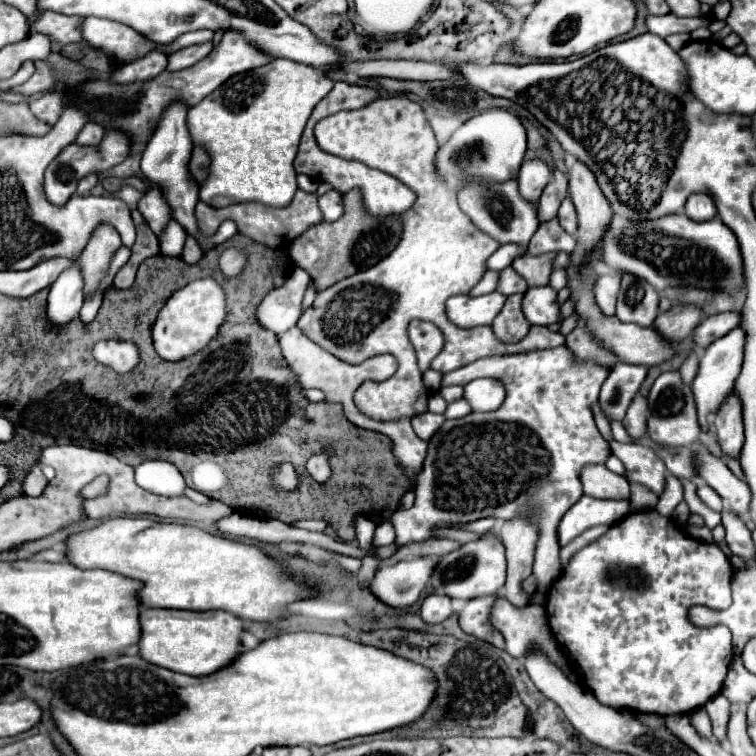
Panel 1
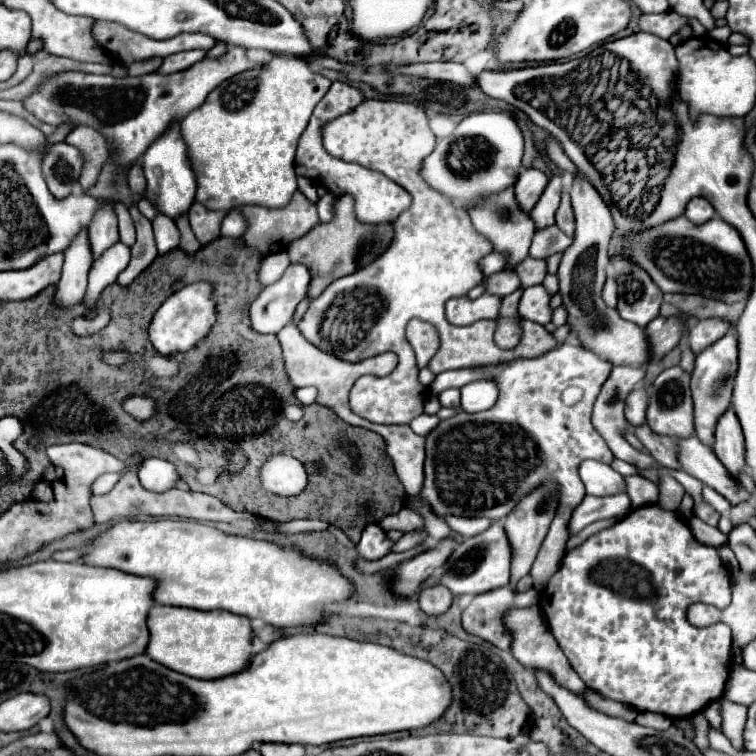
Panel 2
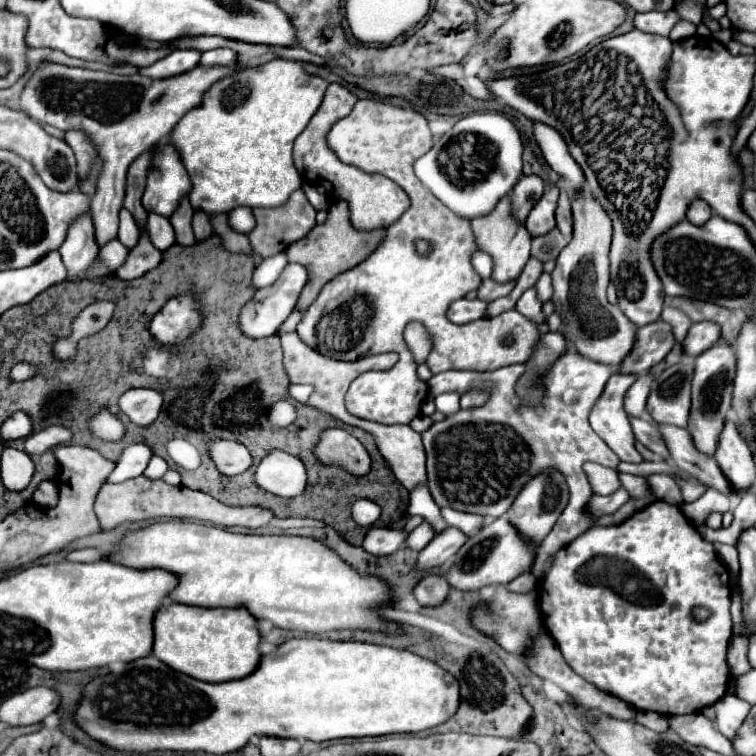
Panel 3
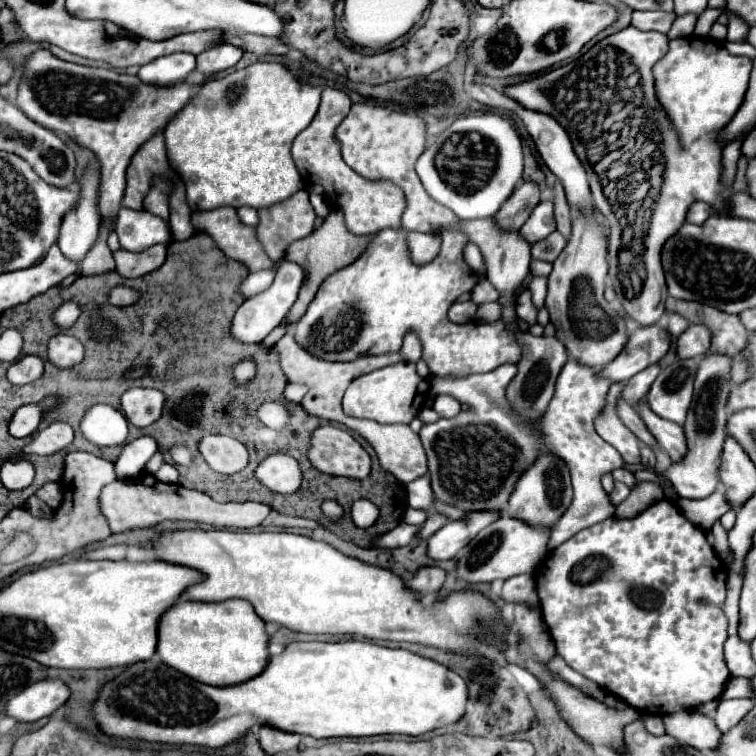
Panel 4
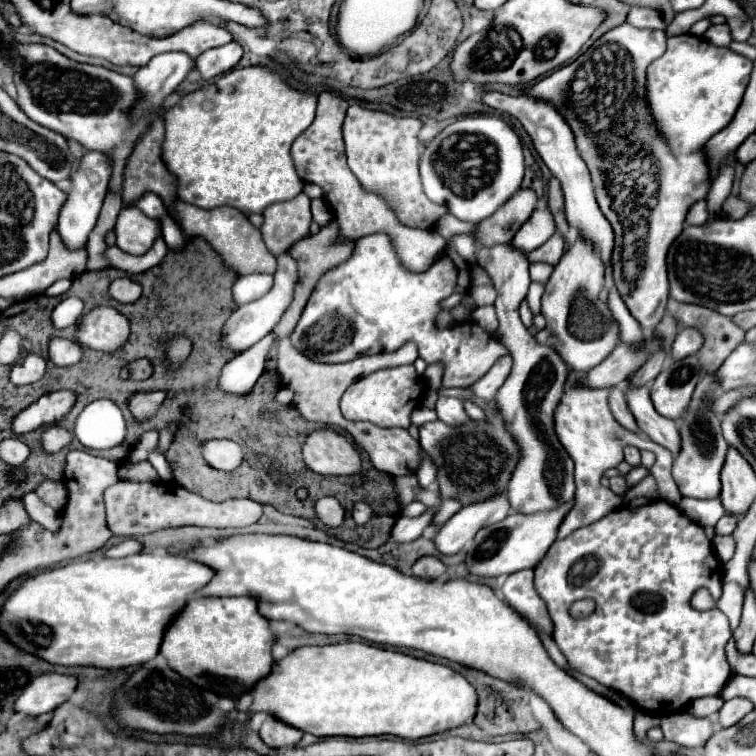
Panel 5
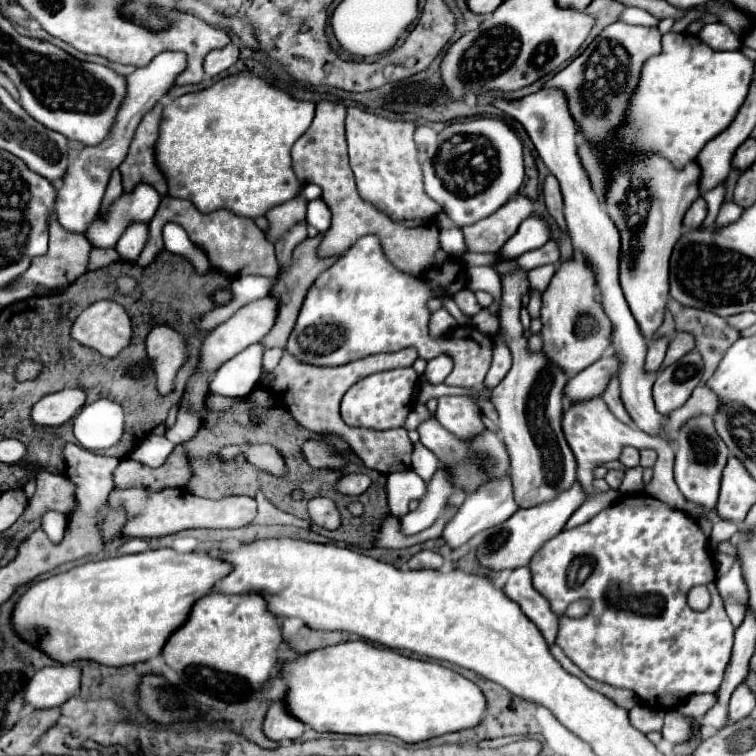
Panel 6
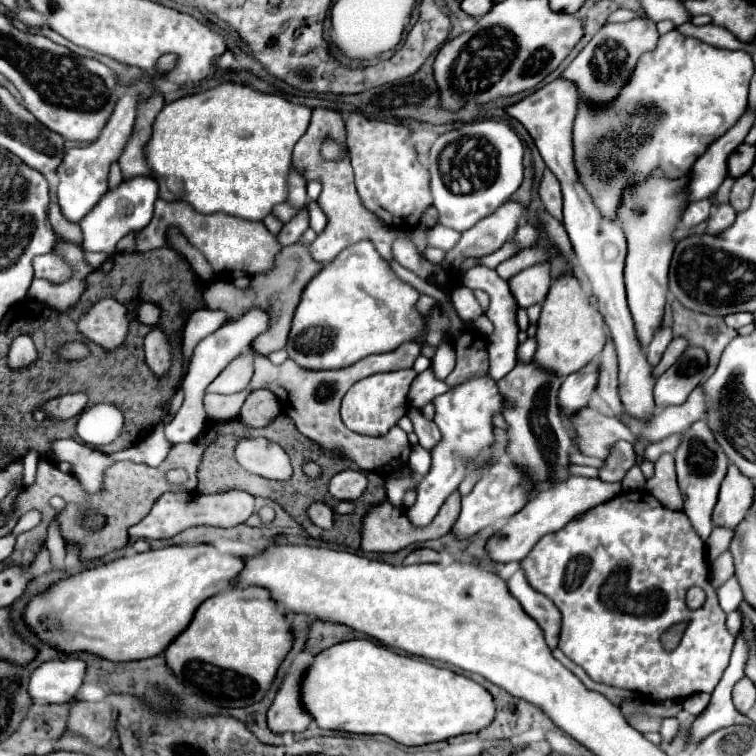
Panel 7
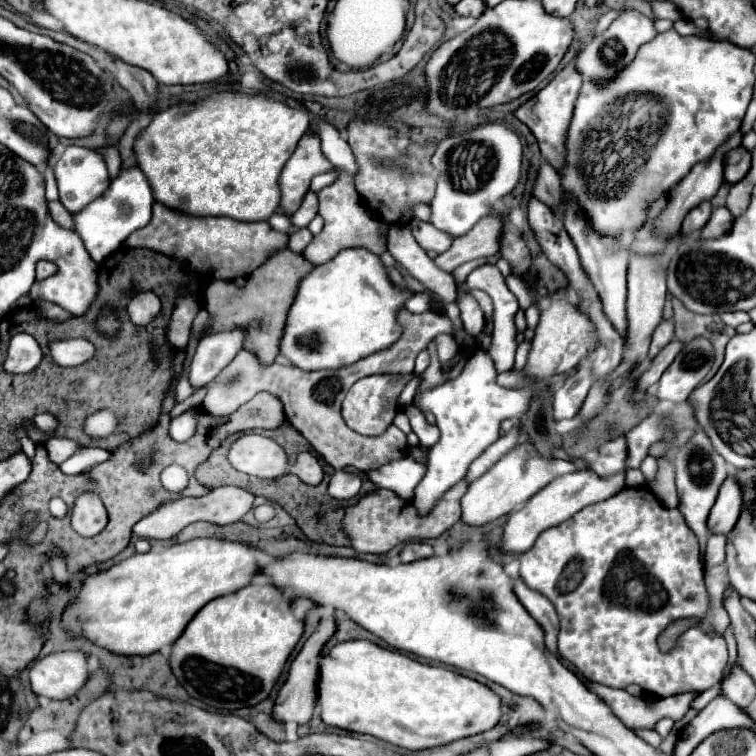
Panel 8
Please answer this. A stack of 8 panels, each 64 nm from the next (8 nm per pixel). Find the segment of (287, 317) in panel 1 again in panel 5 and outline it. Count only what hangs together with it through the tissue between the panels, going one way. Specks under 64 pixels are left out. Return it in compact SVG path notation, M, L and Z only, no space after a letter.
M284 252L284 256L278 256L278 270L274 272L274 286L270 288L268 294L264 294L262 298L242 304L224 324L224 338L222 338L222 346L228 346L232 350L246 350L252 344L256 344L258 340L262 340L268 332L274 330L274 326L280 322L282 314L286 312L286 308L292 302L294 296L294 288L298 282L298 266L292 260L292 256L288 252Z

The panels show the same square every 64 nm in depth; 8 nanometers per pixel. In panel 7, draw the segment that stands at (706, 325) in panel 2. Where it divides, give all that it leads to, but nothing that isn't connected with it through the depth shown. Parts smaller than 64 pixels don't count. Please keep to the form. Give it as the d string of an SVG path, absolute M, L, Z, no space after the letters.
M674 338L674 340L668 344L668 348L666 348L662 360L660 360L660 364L654 366L654 376L660 376L662 372L666 372L666 368L670 368L670 366L684 354L686 348L688 348L688 340L686 340L686 338Z

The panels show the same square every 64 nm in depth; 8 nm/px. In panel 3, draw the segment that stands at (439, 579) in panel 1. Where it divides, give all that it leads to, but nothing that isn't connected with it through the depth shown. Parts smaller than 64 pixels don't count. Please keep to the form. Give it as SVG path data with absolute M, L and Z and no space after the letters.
M496 518L488 526L484 526L478 534L466 540L466 544L450 560L448 568L444 570L444 576L452 588L460 592L472 592L490 584L512 582L522 572L530 572L534 558L536 554L530 556L530 552L526 552L526 544L518 540L518 532L514 532L512 524L506 518Z

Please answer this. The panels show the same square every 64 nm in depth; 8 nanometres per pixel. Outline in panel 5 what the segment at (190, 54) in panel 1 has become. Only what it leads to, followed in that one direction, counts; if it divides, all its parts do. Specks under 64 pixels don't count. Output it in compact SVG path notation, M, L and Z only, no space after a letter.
M166 52L162 56L154 56L146 66L138 68L134 82L142 94L140 104L132 108L132 114L146 114L158 108L176 86L194 70L194 60L186 52Z

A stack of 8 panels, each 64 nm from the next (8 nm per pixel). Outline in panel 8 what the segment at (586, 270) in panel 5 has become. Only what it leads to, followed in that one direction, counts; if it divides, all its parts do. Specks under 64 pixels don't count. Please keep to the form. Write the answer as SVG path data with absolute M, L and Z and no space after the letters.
M570 288L556 290L548 302L546 308L540 312L540 322L536 326L536 336L532 340L532 350L528 354L528 364L524 372L536 380L548 378L550 374L566 374L580 366L580 362L596 348L596 326L588 318L584 310L580 310L576 304L568 300Z

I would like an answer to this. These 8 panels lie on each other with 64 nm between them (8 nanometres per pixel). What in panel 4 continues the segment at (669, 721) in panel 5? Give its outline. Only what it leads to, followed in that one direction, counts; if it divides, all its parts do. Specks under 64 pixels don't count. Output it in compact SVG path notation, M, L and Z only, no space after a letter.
M678 712L664 718L666 732L674 734L684 744L690 744L698 750L714 750L720 742L722 732L718 732L714 720L700 712Z

